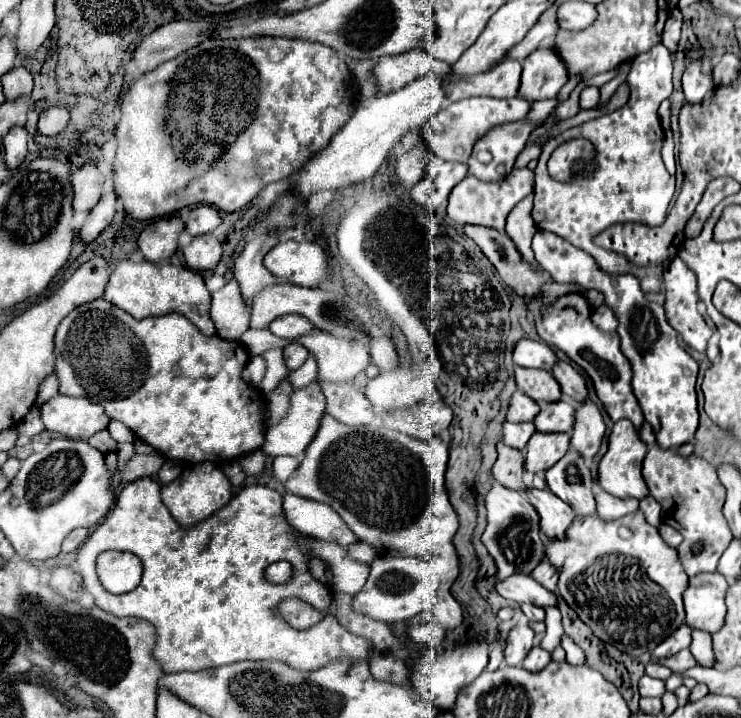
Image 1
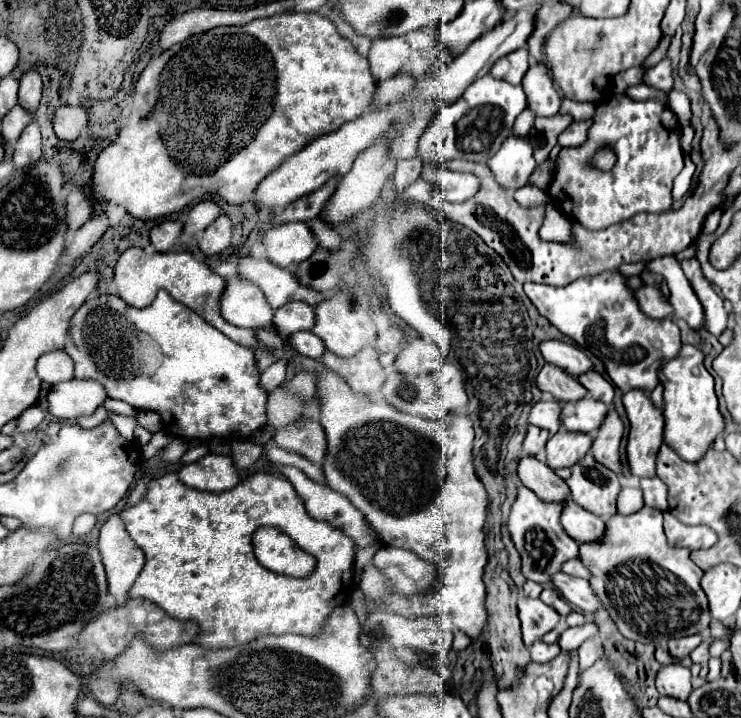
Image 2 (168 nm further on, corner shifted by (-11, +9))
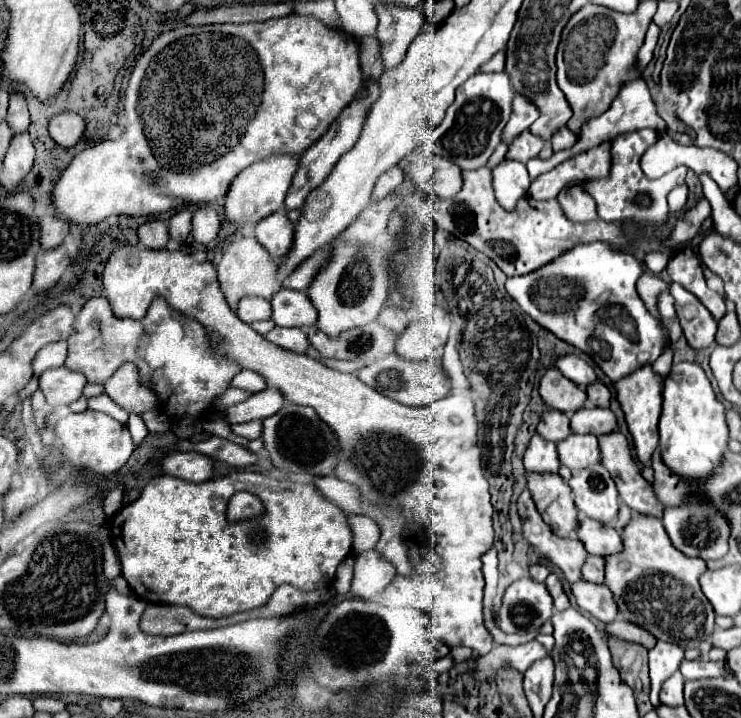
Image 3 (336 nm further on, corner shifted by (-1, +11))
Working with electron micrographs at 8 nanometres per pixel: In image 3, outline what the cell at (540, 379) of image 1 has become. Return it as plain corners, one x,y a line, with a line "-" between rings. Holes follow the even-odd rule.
548,369
540,381
540,395
544,403
552,409
564,413
576,413
586,405
586,391
566,379
558,369

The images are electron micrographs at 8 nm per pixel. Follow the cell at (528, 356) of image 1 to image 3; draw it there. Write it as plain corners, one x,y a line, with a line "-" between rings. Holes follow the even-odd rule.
576,355
558,357
558,359
556,359
556,367
558,367
570,381
574,381
574,383
580,385
580,387
588,387
590,383
598,381
594,367
588,365
584,359
576,357

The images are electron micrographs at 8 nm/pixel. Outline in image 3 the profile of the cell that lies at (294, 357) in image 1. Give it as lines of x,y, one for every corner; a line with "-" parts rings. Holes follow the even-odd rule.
274,327
264,335
264,339
272,341
274,345
294,351
294,353
306,353
308,349
308,335
302,329
284,329
284,327

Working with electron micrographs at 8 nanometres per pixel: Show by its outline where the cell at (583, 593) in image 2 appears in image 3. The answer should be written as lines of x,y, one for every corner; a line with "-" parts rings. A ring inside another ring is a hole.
578,581
572,585
572,593
580,609
588,611
592,617
600,619
602,623
610,623
618,615
618,605
614,595
606,585
594,585
588,581

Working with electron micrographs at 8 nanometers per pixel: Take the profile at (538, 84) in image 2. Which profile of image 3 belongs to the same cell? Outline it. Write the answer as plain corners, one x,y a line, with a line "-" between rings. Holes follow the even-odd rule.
516,95
512,101
512,115
502,131
502,143
510,145
522,131
526,131
538,119
538,109
522,95

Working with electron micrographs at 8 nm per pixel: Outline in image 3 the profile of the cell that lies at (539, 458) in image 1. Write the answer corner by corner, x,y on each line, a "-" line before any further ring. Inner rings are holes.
572,435
564,441
558,441
558,455
562,465
570,471
580,471
590,465
600,463
598,437
594,435

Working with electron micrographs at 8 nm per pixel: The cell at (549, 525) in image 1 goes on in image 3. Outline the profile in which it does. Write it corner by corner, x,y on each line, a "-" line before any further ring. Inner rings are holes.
582,517
576,533
590,555
606,557
606,555
614,555
622,551
622,535
608,525
602,525
600,521

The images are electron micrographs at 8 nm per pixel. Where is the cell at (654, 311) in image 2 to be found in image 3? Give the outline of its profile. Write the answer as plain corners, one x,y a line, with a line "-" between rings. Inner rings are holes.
670,293
660,295
660,299
658,299
658,311
660,311
662,319
672,319
676,315
676,311
674,311
674,297

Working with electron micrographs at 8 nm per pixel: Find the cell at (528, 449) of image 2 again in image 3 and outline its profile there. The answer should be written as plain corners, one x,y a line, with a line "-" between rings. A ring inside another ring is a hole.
534,435
526,453
524,453
524,467
528,473
558,473
560,469
556,443
544,441
542,437

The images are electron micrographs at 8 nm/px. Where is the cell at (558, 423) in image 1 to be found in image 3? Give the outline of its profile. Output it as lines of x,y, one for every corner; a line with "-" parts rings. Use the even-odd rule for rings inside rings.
592,405
572,415
572,429
574,433
592,433
596,437
602,437
612,431
618,431
618,421
610,409

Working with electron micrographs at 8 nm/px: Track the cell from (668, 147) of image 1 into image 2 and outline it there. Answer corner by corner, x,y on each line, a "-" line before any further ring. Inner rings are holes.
686,157
686,159
684,159
684,169
682,169
680,175
674,179
674,191
672,191
674,199
680,199
680,197
686,195
686,191
690,189
690,183
692,183
694,169
696,169
694,163
690,161
690,157

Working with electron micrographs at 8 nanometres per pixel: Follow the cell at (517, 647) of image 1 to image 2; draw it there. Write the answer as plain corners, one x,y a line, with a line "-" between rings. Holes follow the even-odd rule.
520,597
518,599
518,615
522,621
522,637
524,637
524,645
530,649
534,641
542,639
542,635
546,635
548,631
552,631
556,627
556,623
560,621
560,615
544,605
540,599
528,599
528,597

